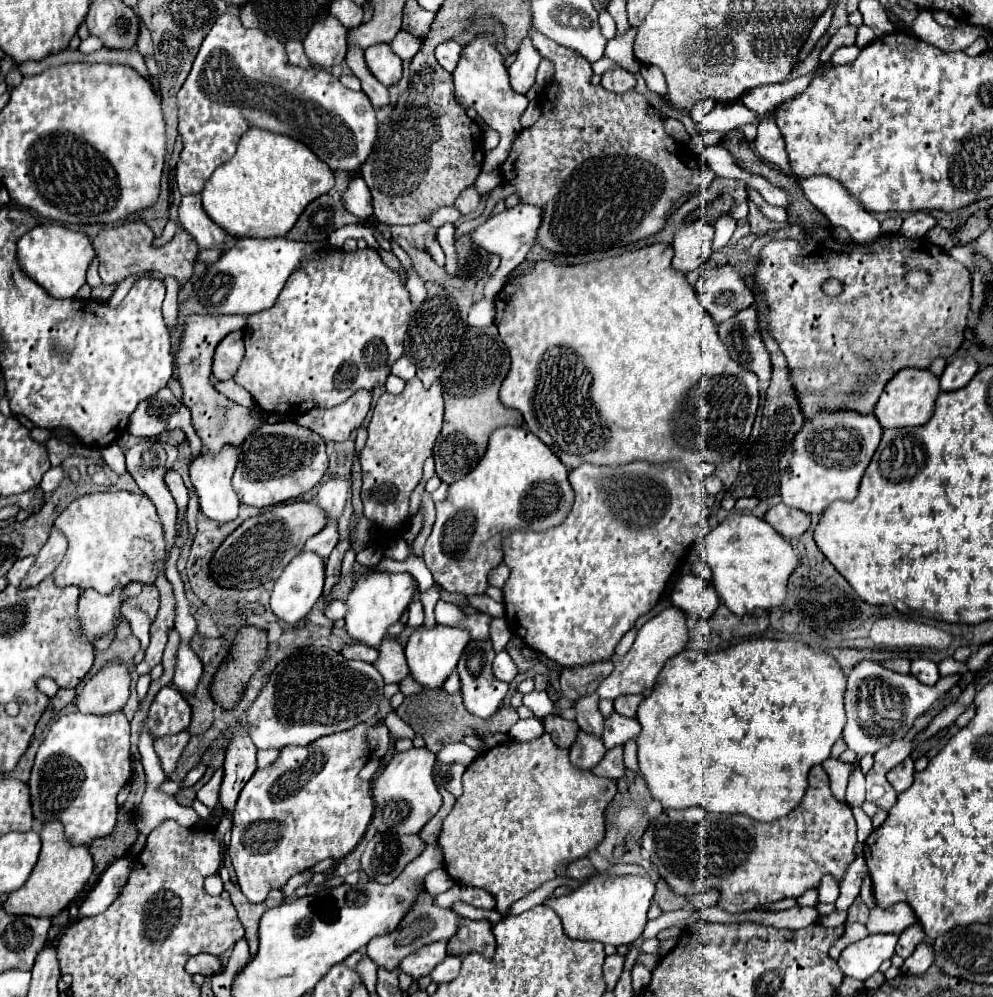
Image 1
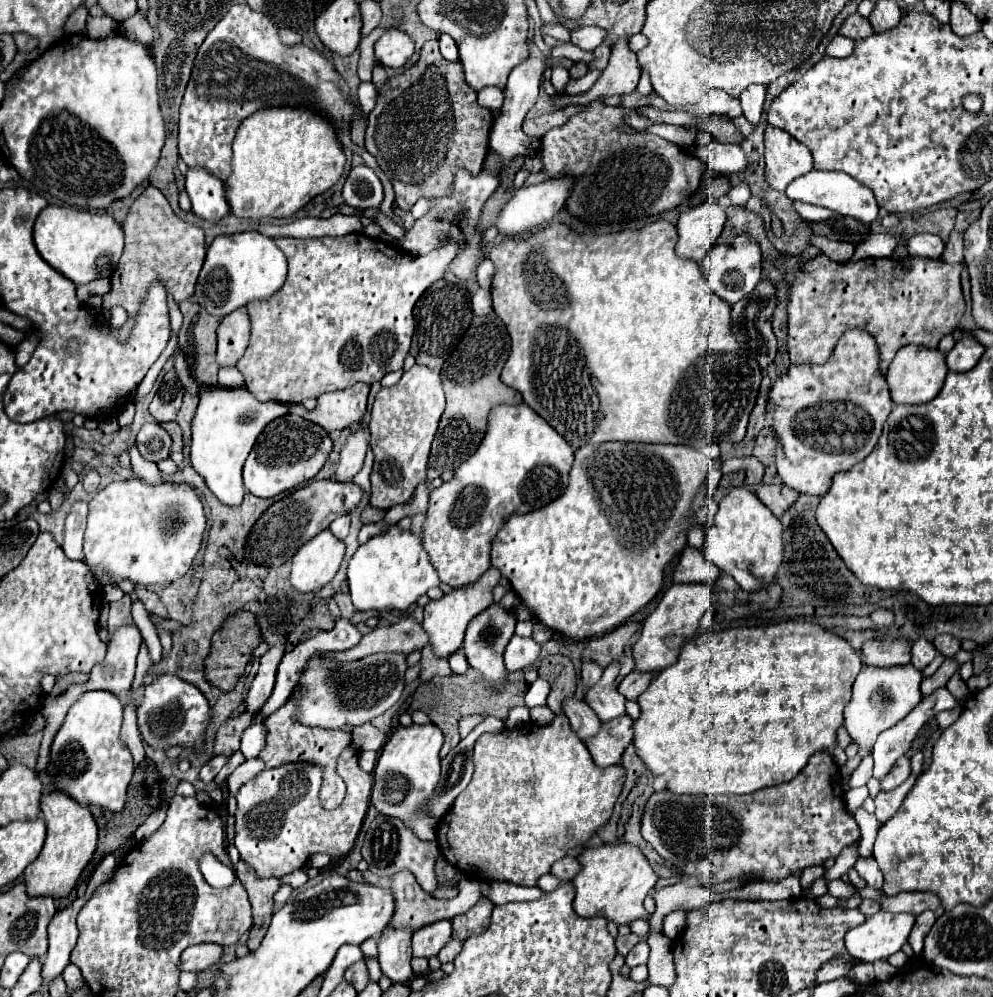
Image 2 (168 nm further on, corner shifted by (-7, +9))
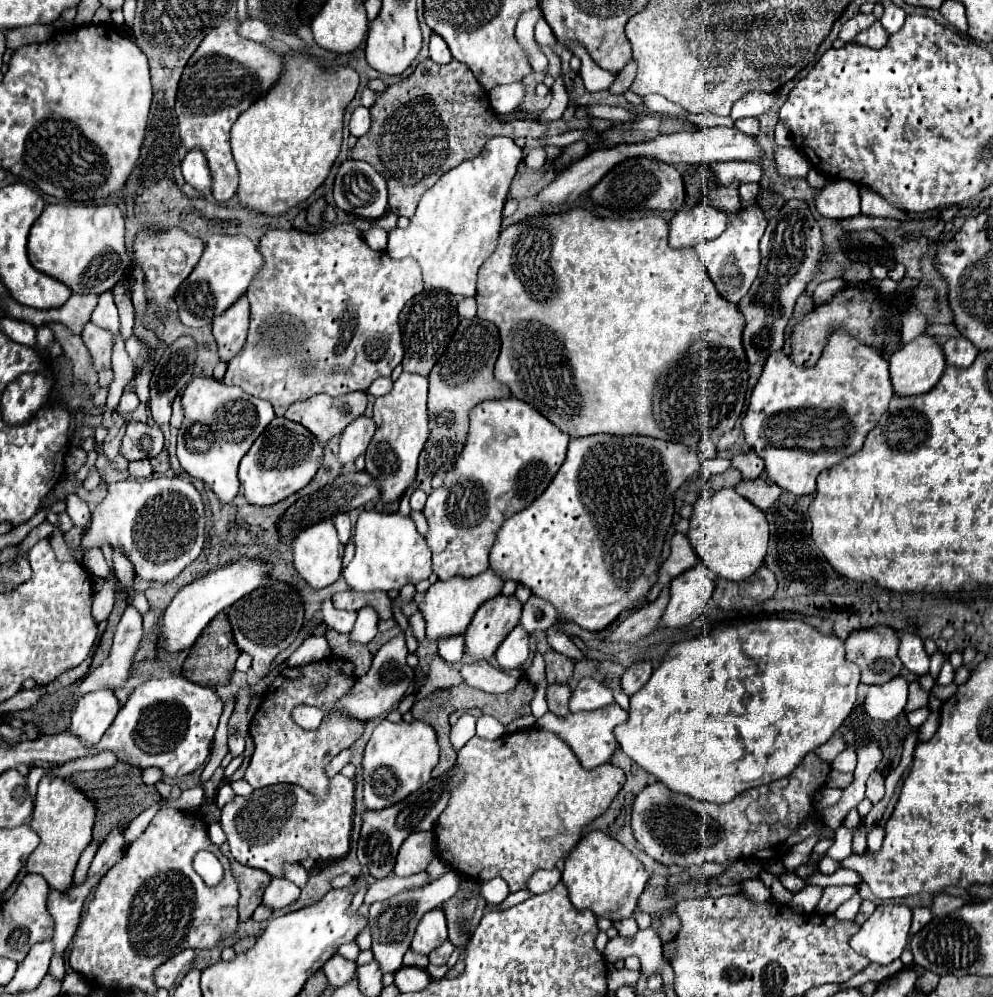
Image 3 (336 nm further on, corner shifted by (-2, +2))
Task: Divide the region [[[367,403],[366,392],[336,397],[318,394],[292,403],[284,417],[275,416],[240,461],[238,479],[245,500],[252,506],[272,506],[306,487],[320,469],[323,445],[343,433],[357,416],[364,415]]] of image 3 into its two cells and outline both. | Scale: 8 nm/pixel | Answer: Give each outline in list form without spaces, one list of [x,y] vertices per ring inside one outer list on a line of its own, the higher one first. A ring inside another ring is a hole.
[[[366,392],[336,397],[318,394],[292,403],[284,417],[306,427],[324,445],[335,435],[343,433],[357,416],[364,415],[367,403]]]
[[[275,416],[257,437],[238,468],[238,479],[245,500],[252,506],[272,506],[306,487],[320,469],[324,446],[300,423]]]

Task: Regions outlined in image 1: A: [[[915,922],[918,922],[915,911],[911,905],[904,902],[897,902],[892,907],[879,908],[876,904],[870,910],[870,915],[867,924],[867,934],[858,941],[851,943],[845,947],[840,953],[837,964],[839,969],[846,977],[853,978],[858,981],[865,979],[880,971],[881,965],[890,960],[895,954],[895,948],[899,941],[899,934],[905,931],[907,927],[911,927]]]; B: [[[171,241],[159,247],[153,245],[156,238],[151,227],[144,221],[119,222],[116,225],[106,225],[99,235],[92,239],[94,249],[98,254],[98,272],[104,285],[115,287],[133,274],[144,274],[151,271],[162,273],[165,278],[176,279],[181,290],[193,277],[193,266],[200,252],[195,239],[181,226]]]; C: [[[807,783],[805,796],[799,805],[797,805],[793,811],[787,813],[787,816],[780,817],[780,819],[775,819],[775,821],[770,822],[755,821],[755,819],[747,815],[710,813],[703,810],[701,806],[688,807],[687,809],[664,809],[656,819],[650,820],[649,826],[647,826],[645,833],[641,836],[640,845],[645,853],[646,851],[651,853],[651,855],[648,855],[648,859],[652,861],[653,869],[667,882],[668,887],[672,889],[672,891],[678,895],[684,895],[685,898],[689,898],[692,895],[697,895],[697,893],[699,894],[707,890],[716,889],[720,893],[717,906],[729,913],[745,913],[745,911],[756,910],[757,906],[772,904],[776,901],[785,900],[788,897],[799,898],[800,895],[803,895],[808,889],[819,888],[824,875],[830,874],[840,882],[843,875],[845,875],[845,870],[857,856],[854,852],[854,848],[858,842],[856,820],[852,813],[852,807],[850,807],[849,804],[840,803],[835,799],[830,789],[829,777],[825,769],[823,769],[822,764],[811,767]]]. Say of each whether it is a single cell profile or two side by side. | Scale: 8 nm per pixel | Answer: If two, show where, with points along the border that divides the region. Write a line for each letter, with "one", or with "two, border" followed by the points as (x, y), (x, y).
A: two, border (867, 933), (896, 932), (898, 934)
B: one
C: one

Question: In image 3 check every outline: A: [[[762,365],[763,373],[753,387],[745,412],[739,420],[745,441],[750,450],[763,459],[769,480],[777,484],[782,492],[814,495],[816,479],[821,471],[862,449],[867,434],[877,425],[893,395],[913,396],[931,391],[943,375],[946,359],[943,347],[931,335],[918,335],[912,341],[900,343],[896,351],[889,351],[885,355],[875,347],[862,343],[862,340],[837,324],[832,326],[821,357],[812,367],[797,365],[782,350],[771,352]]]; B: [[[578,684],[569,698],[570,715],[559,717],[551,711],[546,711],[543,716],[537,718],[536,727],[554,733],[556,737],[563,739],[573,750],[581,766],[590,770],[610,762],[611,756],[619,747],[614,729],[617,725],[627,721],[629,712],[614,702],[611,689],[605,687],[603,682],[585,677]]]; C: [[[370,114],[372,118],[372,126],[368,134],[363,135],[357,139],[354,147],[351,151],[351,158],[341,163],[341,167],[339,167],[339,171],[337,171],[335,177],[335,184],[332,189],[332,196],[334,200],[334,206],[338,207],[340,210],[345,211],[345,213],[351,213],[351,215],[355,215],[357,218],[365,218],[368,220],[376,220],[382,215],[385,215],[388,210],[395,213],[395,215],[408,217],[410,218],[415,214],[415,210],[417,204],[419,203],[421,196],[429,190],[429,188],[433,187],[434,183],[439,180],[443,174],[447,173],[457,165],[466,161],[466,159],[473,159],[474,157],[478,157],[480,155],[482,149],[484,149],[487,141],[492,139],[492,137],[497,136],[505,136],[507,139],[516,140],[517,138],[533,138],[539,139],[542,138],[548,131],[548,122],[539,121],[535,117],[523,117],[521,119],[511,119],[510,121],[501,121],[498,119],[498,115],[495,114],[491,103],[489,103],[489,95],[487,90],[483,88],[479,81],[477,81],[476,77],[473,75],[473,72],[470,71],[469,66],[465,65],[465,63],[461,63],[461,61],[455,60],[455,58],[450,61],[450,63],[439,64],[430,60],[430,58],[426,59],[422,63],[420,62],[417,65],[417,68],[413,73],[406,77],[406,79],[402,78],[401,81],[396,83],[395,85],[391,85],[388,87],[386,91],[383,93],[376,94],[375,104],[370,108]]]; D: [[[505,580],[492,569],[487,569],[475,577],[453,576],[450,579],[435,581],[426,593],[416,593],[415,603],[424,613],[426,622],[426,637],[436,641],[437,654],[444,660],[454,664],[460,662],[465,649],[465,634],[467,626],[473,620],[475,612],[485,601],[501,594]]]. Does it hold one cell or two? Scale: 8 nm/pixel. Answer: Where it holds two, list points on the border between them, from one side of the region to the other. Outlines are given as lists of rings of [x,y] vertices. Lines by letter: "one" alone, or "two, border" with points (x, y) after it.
A: two, border (886, 355), (889, 380), (894, 393)
B: two, border (614, 702), (592, 710), (570, 712)
C: two, border (351, 158), (366, 160), (384, 177), (387, 183), (388, 209)
D: two, border (463, 634), (443, 636), (436, 641)

